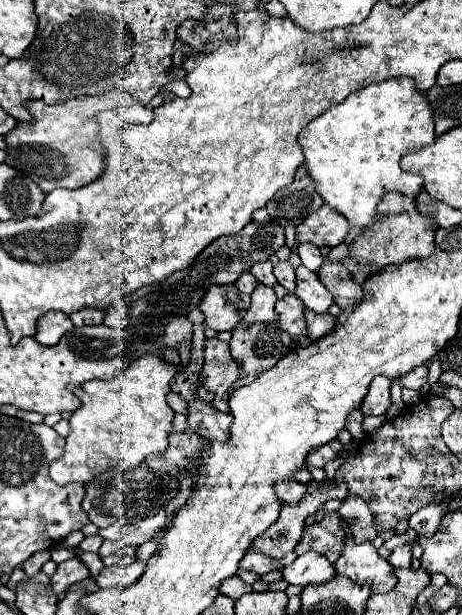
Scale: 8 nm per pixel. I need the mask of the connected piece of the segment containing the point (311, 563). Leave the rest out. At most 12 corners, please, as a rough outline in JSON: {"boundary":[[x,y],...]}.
{"boundary":[[304,552],[282,568],[298,586],[326,582],[334,566],[318,552]]}

